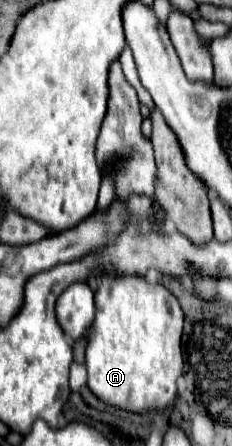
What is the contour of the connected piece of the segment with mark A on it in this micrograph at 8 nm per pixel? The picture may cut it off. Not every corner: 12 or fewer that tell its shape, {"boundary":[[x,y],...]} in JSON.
{"boundary":[[100,277],[86,347],[104,403],[166,411],[184,313],[164,285]]}

